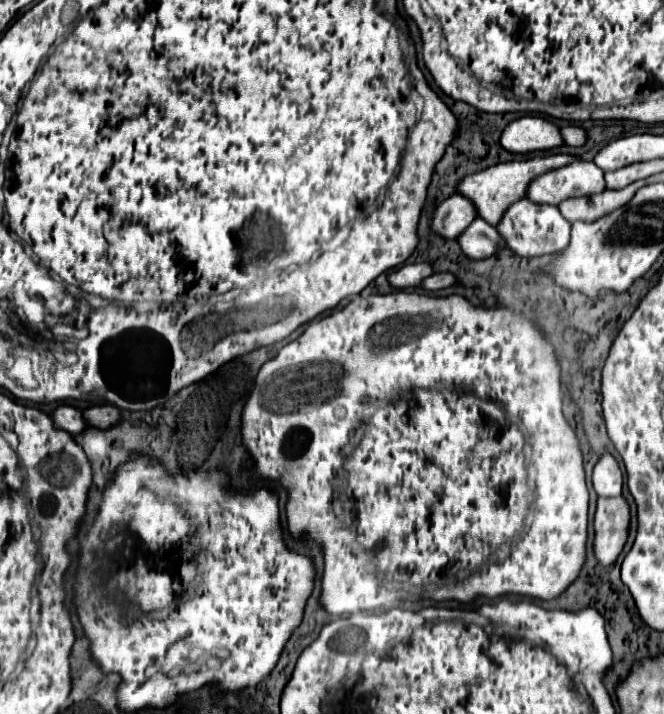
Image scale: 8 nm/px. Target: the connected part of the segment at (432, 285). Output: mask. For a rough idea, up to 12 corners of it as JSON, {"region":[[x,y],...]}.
{"region":[[432,274],[420,284],[424,290],[442,290],[456,280],[452,274]]}

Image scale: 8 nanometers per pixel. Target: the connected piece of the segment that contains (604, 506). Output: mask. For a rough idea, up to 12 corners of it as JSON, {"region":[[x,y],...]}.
{"region":[[622,496],[598,498],[594,558],[616,562],[624,548],[630,508]]}

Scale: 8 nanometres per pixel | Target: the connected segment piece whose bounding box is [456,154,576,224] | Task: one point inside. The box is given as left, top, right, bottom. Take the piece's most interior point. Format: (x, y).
(492, 190)

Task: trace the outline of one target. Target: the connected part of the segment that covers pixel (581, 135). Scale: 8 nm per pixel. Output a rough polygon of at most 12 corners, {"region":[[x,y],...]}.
{"region":[[560,128],[564,144],[582,146],[586,142],[584,128]]}

